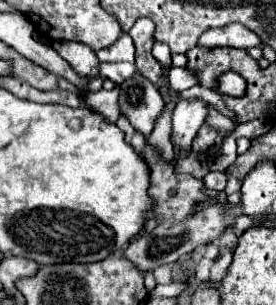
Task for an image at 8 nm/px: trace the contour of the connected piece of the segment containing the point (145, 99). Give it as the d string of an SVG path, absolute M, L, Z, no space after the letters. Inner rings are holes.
M136 71L132 79L126 79L120 85L118 101L120 101L120 111L128 115L130 123L148 137L164 107L162 95L158 93L156 85Z

